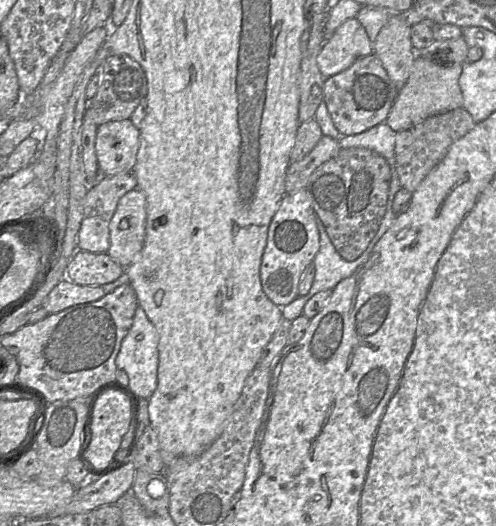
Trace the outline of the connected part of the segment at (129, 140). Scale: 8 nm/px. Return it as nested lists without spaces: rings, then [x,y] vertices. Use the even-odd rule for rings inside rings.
[[[131,119],[109,121],[97,128],[95,151],[102,176],[133,171],[140,134]]]

